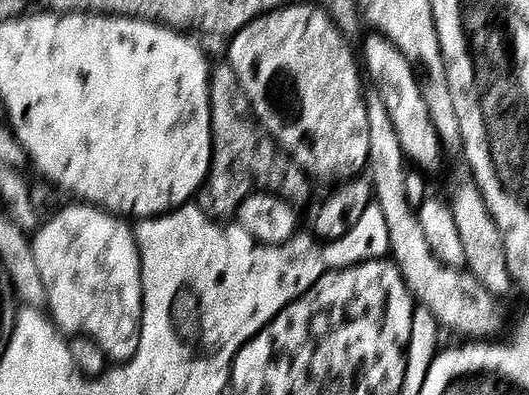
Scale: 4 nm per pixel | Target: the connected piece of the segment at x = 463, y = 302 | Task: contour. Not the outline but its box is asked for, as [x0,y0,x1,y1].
[365,90,505,342]

